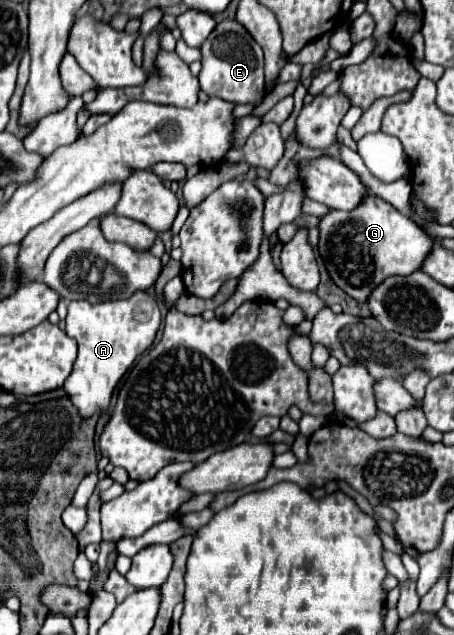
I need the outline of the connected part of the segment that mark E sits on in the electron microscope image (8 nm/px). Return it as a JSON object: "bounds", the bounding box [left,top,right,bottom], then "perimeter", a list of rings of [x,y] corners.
{"bounds":[201,20,265,104],"perimeter":[[[223,20],[201,48],[201,90],[213,98],[233,104],[259,104],[265,98],[265,68],[261,46],[237,20]]]}

